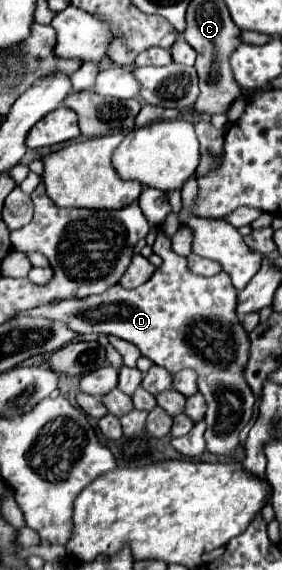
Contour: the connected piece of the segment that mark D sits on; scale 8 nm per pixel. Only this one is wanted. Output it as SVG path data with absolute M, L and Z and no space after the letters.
M158 228L152 248L162 258L162 266L146 284L134 290L122 290L116 284L98 296L76 298L76 302L56 300L24 310L18 316L64 322L76 334L110 334L134 342L142 356L168 368L170 374L192 368L198 374L198 390L208 404L204 416L208 424L206 446L212 454L232 454L238 446L240 430L252 418L254 406L254 394L244 380L250 338L236 314L238 296L234 298L228 274L218 272L206 278L190 272L186 258L172 250L172 242L162 228Z

